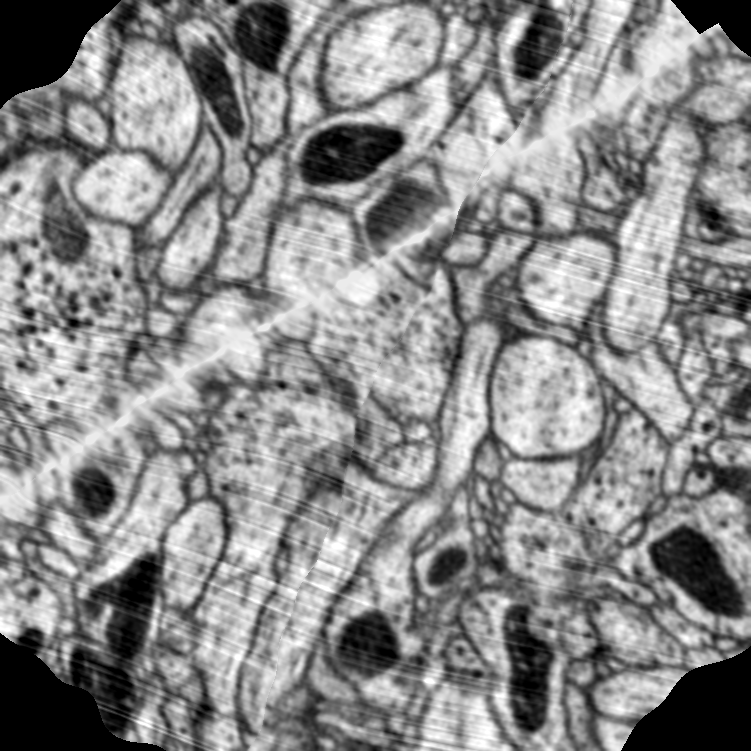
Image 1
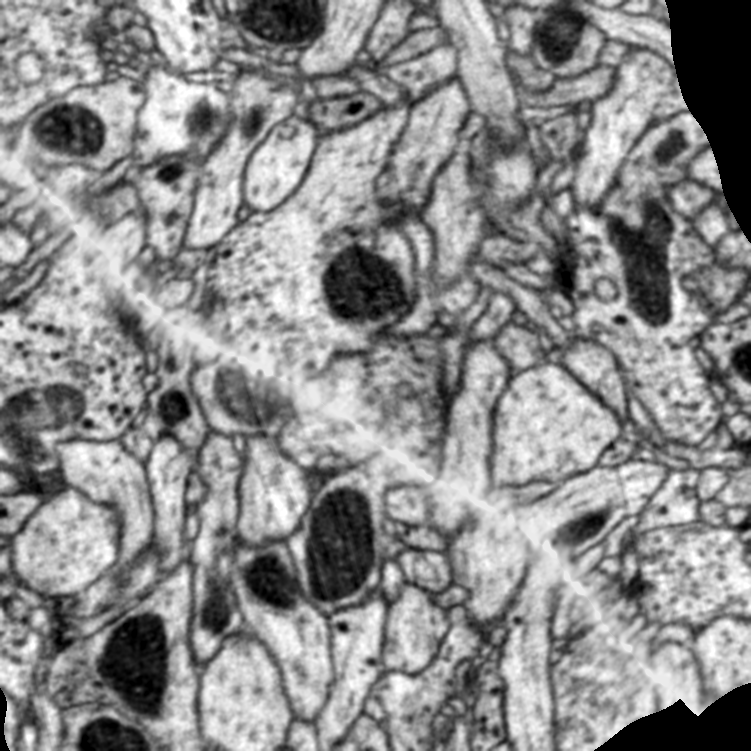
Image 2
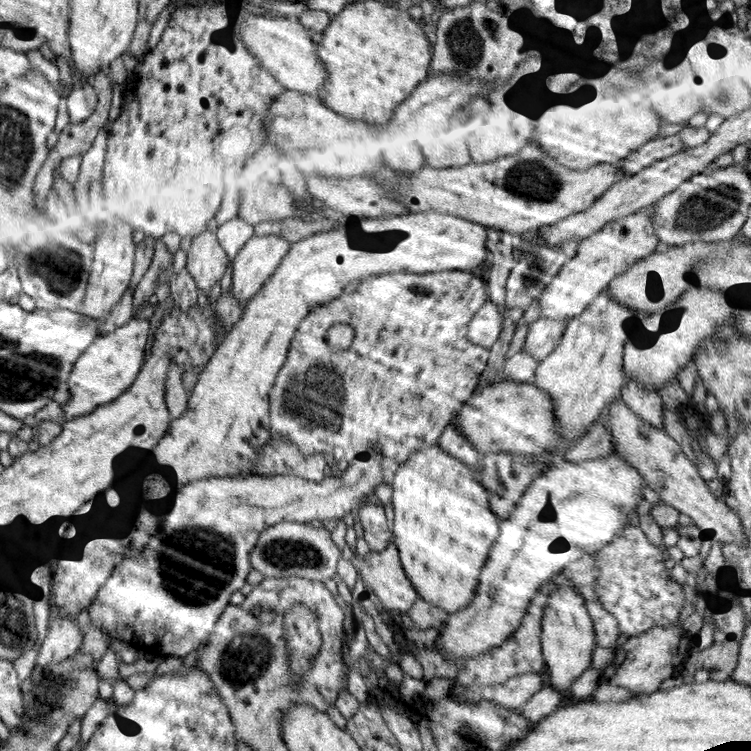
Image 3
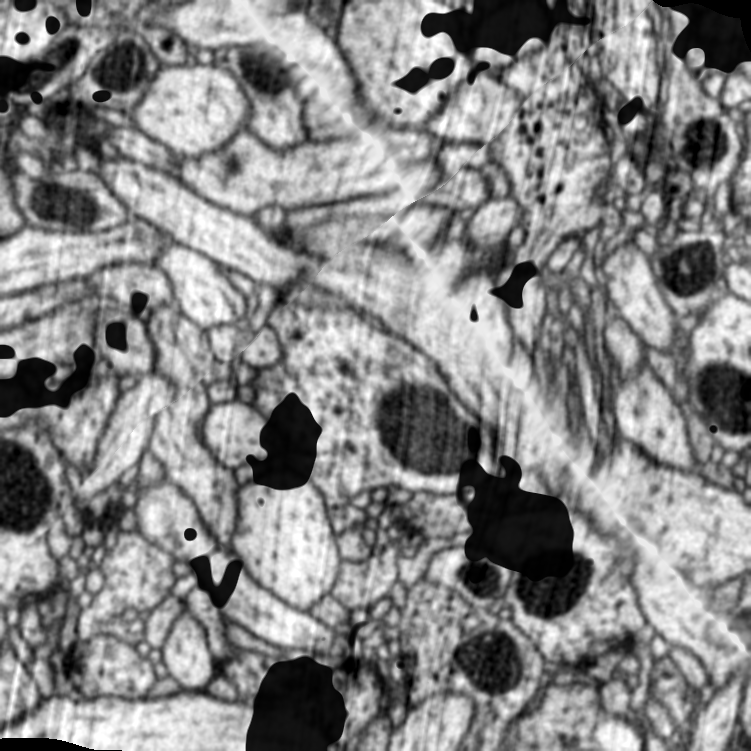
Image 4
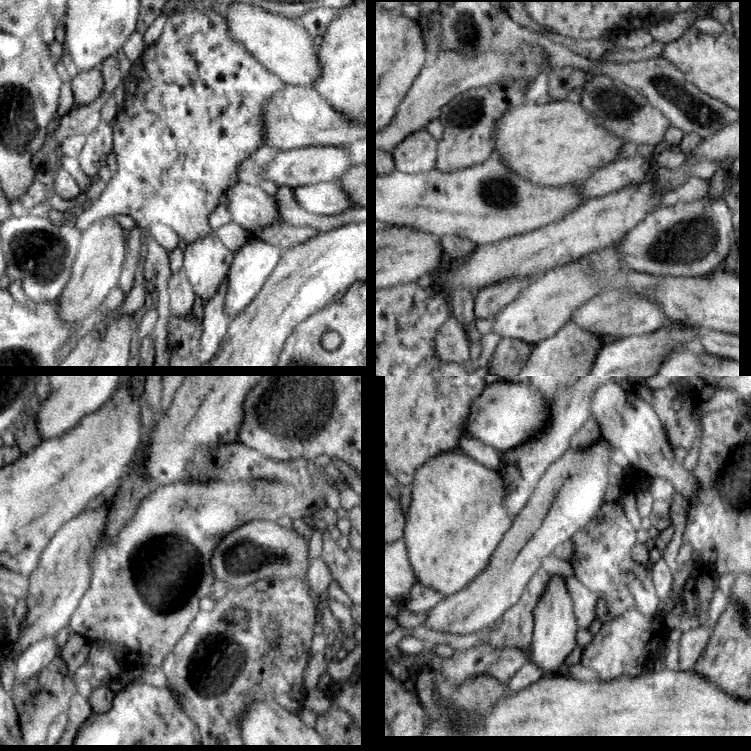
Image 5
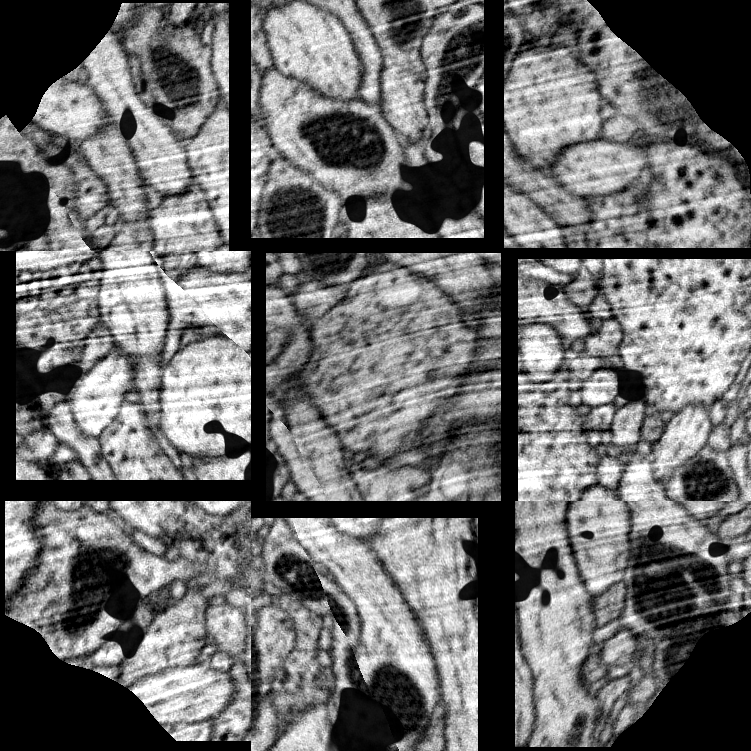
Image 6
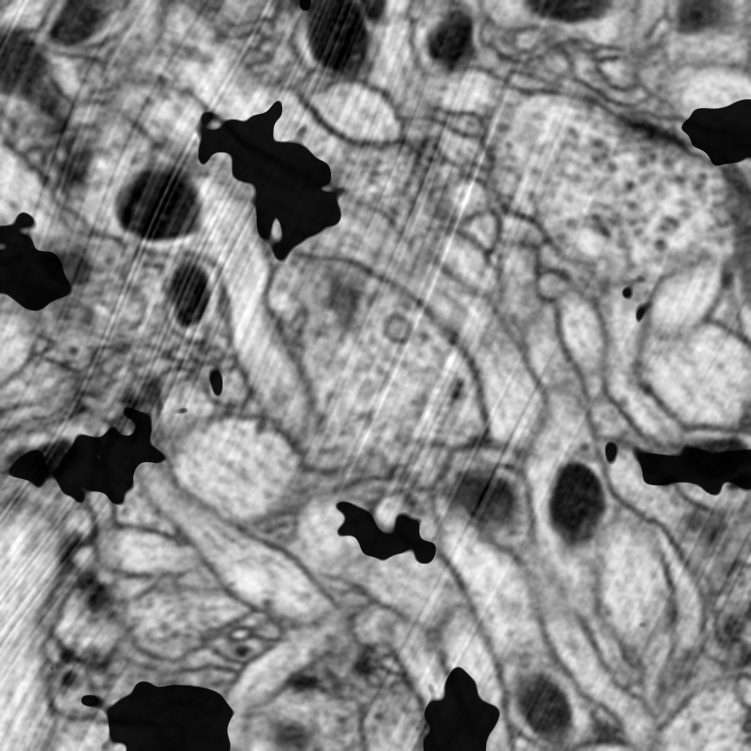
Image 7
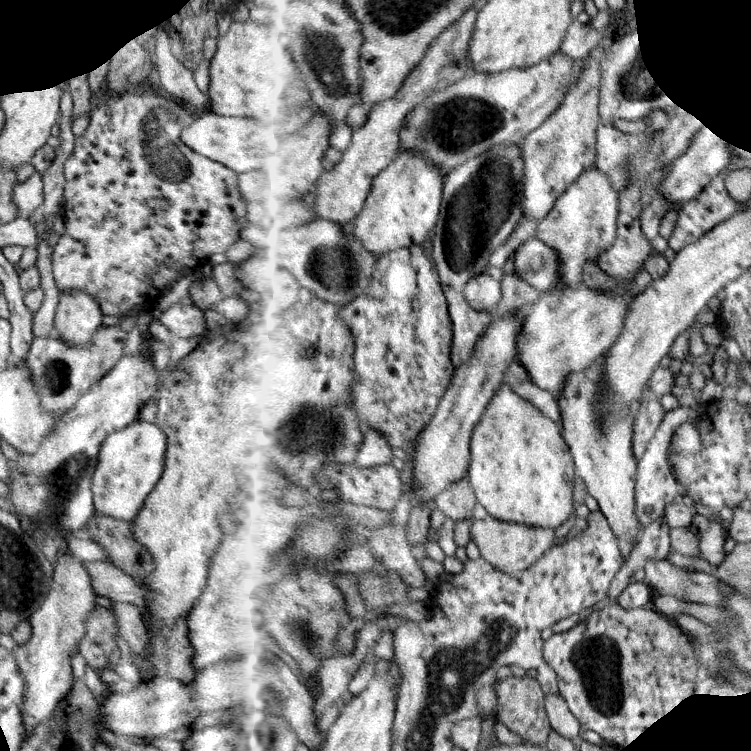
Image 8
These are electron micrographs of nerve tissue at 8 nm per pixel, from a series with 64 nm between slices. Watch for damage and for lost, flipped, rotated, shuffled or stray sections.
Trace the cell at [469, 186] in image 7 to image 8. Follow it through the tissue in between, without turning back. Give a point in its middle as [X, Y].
[185, 320]

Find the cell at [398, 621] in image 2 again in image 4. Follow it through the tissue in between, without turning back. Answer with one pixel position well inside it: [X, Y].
[181, 351]

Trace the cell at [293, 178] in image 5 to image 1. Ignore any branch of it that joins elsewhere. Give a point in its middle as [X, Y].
[189, 250]

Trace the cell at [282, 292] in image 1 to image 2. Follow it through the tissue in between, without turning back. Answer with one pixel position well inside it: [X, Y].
[274, 490]

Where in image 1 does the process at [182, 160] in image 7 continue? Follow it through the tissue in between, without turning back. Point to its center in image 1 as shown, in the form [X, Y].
[320, 676]

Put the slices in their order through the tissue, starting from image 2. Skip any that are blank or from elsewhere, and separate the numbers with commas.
2, 8, 1, 6, 7, 3, 5, 4

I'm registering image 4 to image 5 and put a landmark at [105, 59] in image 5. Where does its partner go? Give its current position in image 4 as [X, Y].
[619, 92]

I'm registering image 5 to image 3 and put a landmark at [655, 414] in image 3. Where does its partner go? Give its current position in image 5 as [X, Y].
[643, 394]

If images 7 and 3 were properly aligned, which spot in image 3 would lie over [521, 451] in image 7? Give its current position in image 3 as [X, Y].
[497, 236]

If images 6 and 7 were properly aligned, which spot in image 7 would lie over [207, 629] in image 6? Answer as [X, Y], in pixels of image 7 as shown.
[63, 364]

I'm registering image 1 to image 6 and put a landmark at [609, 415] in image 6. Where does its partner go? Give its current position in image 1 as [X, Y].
[184, 429]

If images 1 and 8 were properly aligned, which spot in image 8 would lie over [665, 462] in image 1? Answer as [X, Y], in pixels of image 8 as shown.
[613, 571]

